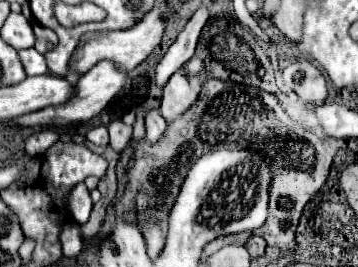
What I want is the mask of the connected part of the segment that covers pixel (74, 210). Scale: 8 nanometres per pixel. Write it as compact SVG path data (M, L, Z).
M79 183L71 189L71 195L67 199L67 209L77 223L83 223L83 219L89 217L89 213L91 213L91 201L89 199L91 199L89 191L83 183Z

